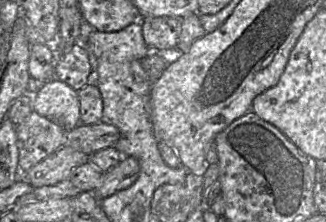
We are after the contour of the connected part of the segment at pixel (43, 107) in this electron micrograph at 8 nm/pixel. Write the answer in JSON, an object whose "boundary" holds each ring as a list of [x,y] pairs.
{"boundary":[[[53,77],[41,84],[38,92],[31,95],[33,110],[70,131],[80,125],[80,102],[77,91]]]}

